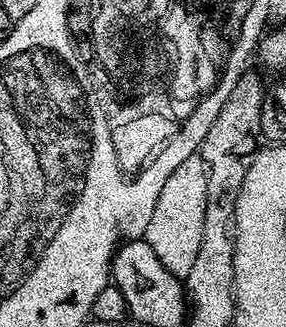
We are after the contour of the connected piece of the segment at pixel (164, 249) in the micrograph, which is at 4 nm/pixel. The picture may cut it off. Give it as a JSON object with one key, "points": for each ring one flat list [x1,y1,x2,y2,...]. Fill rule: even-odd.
{"points":[[199,153,190,156,179,168,166,179,162,188,162,196,158,196,158,204,154,204,154,216,150,216,150,224,146,224,144,241,154,248,154,252,162,260,162,264,175,278,187,279,194,260,198,257,198,244,202,244,202,220,206,216,206,180,208,168]]}

